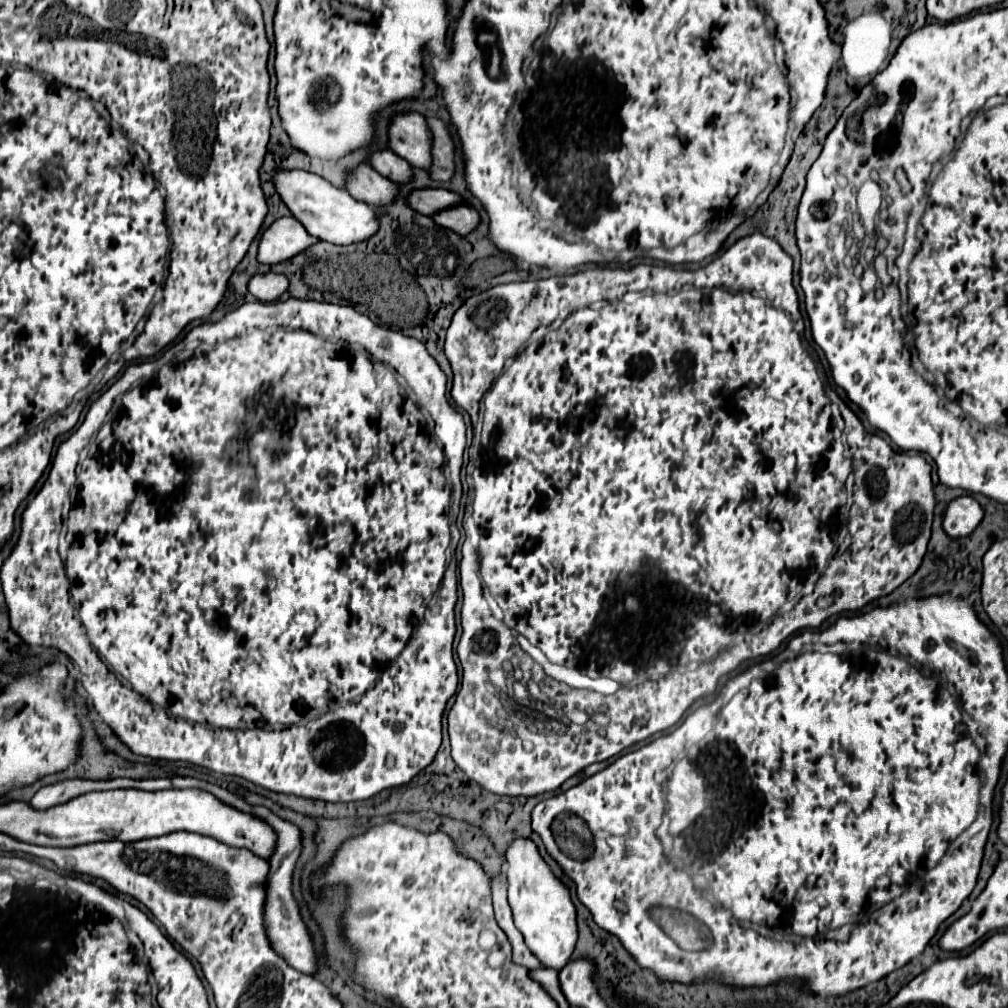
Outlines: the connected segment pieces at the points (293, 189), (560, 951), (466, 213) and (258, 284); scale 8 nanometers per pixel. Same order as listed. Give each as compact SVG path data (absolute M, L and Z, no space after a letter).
M290 170L290 172L276 172L276 190L292 214L302 222L308 234L332 242L332 244L356 244L372 238L380 230L380 222L366 202L352 198L346 190L334 188L328 180L304 172L304 170Z
M518 840L506 850L508 862L508 902L514 912L516 928L522 932L528 950L540 960L542 966L562 970L572 956L576 942L576 908L570 900L568 888L550 872L548 864L538 854L530 840Z
M454 206L438 212L434 220L438 220L440 226L446 226L460 236L468 236L480 224L480 214L470 206Z
M268 272L268 274L256 274L250 280L248 290L262 302L274 302L288 290L288 284L290 280L284 274Z

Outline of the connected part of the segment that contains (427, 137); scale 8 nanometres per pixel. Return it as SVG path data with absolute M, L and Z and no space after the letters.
M408 112L394 118L390 126L390 148L400 158L408 160L414 168L428 170L432 164L432 132L426 126L426 118Z

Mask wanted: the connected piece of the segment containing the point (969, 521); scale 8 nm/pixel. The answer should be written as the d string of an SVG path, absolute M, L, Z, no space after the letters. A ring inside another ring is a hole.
M960 496L948 504L946 516L944 516L944 532L952 538L968 536L976 530L976 526L982 522L984 510L972 496Z

